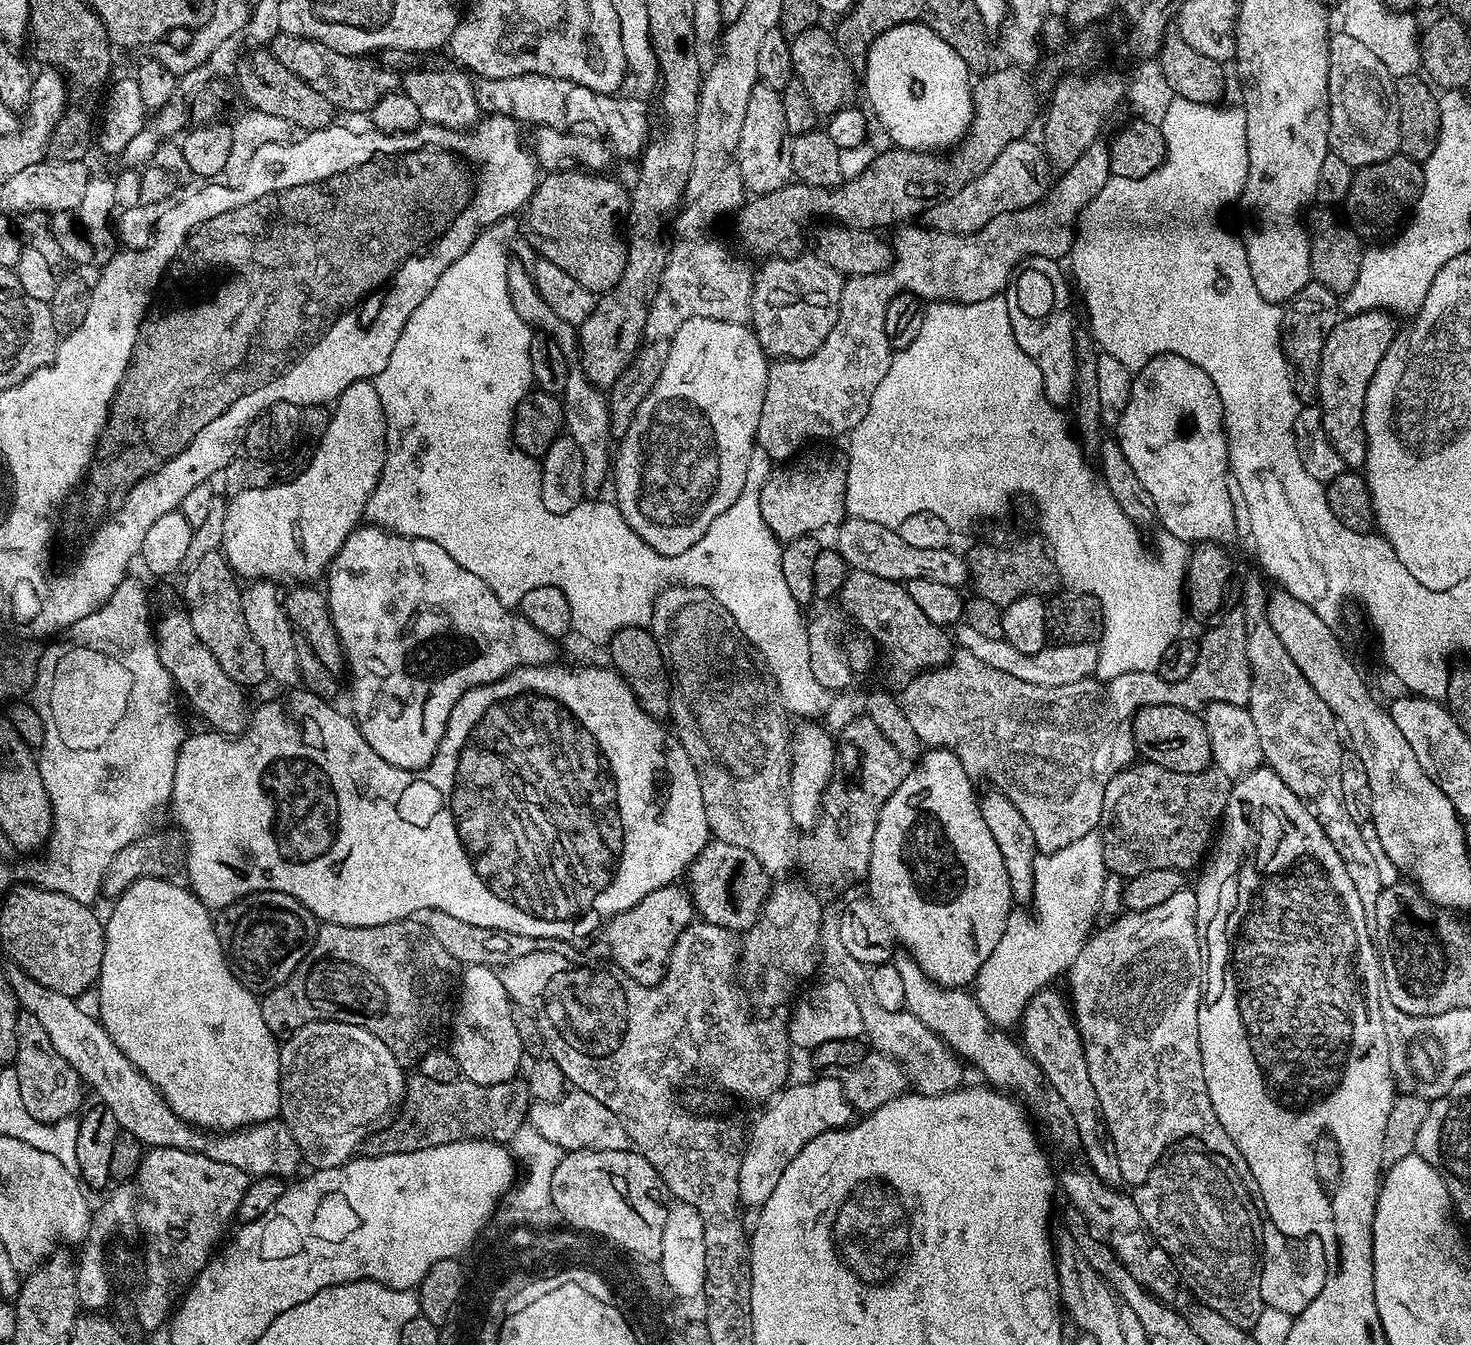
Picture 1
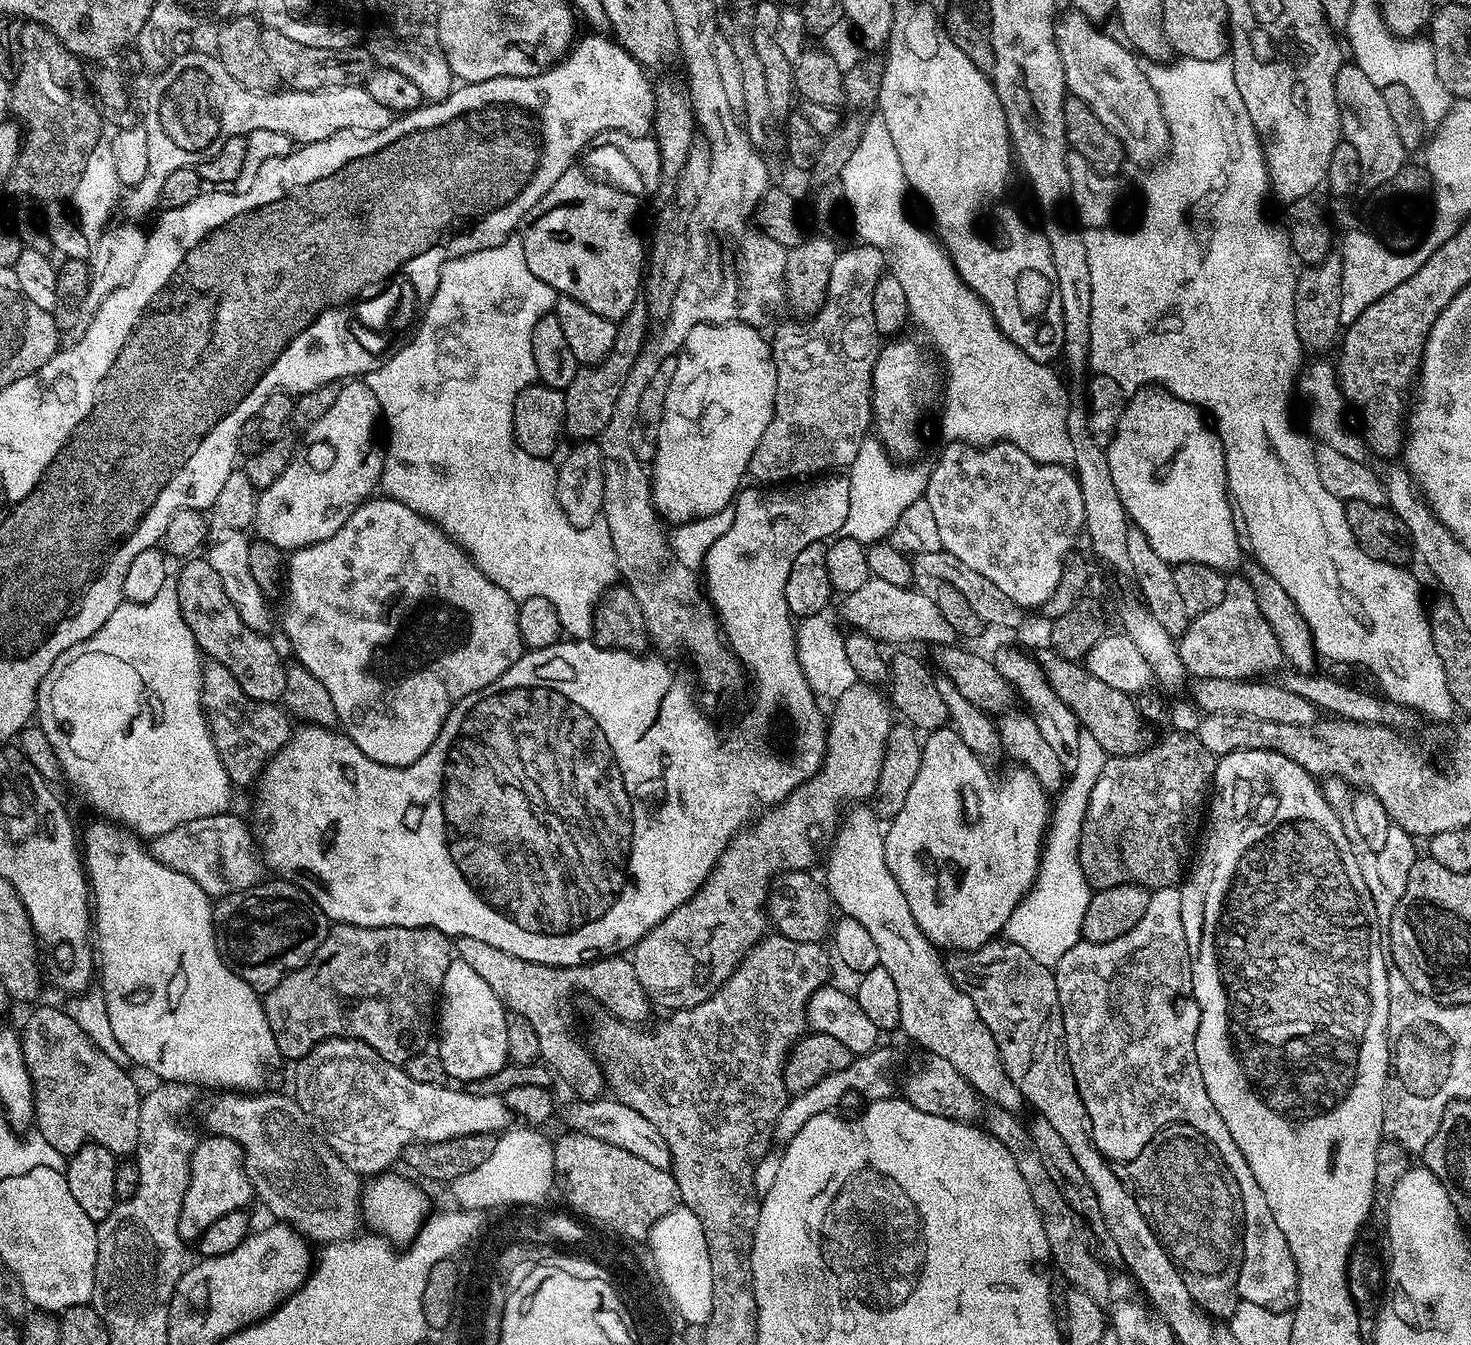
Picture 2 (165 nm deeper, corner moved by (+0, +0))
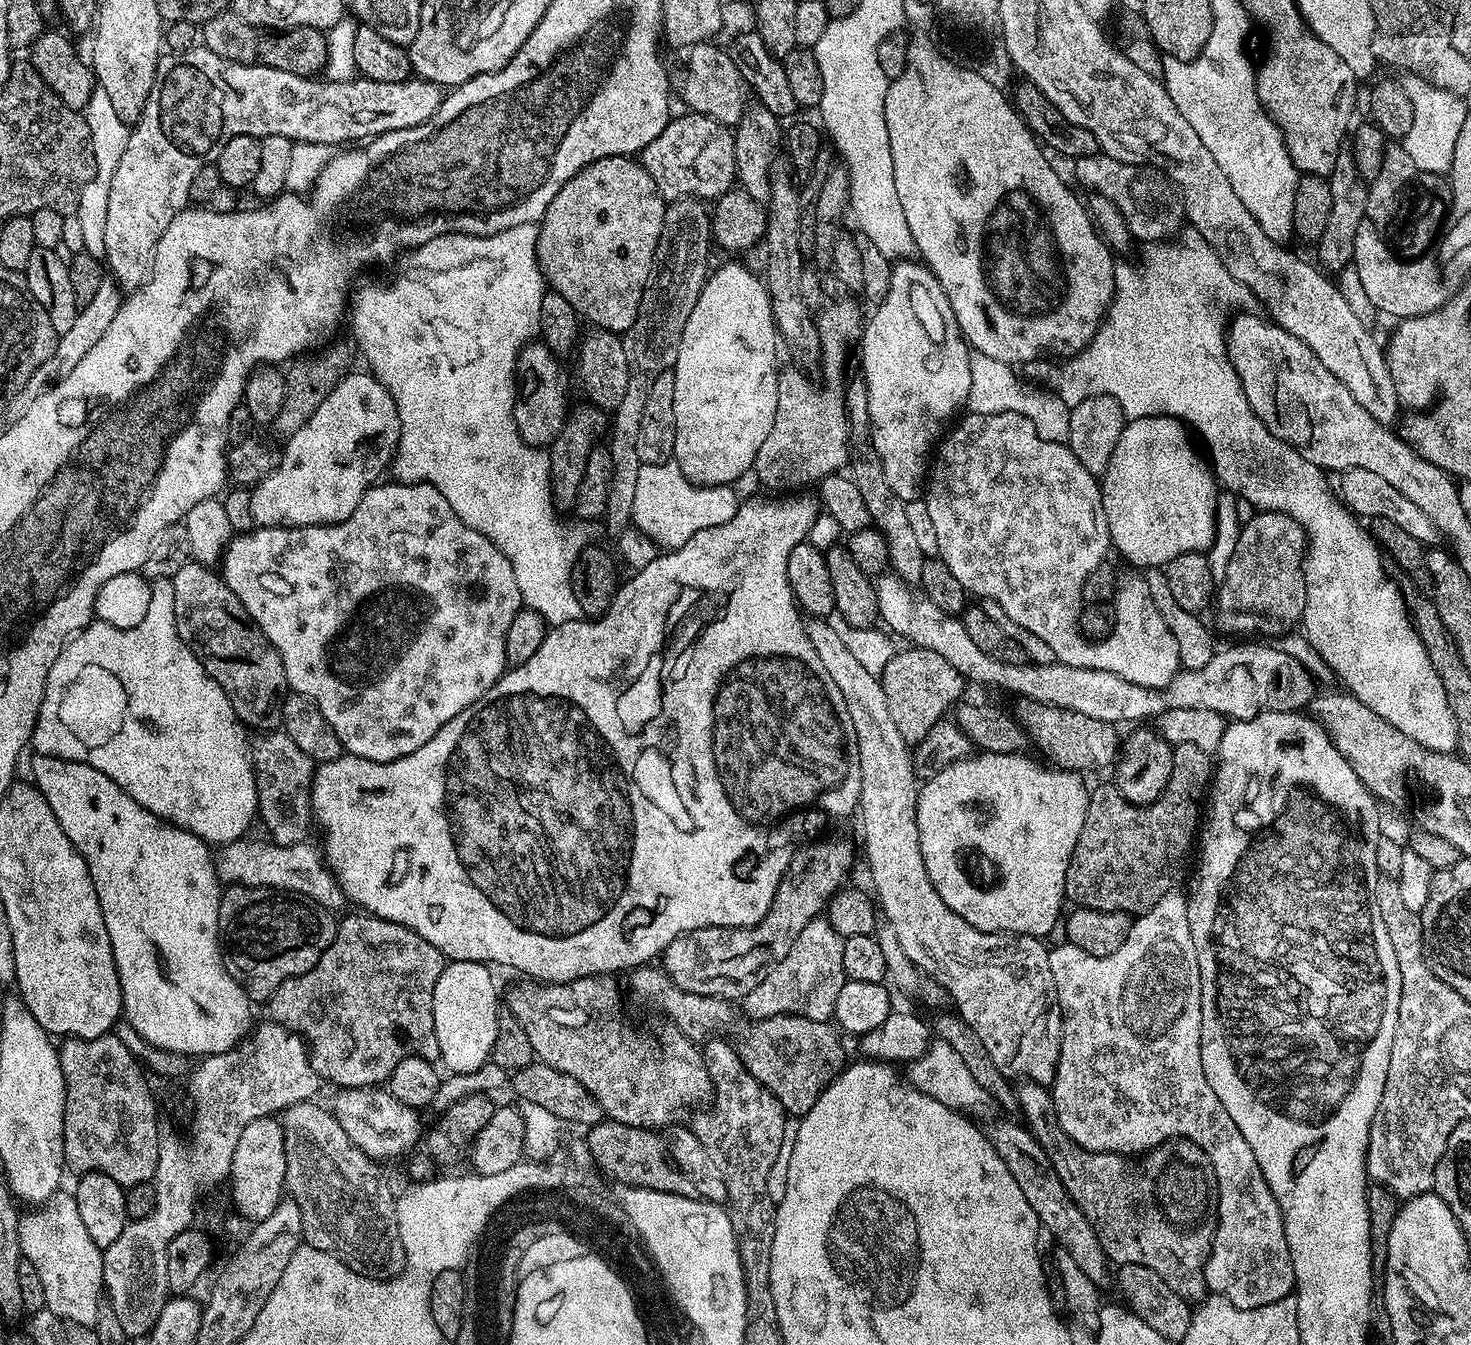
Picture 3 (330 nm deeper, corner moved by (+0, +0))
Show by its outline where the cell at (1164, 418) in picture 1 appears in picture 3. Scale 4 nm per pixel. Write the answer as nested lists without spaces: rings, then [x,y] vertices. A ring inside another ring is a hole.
[[[1172,416],[1129,419],[1100,480],[1102,506],[1106,510],[1112,548],[1120,551],[1130,563],[1137,564],[1140,570],[1163,569],[1165,564],[1178,558],[1178,554],[1204,552],[1212,545],[1216,533],[1218,481],[1211,463],[1202,452],[1200,457],[1188,435],[1189,429]]]

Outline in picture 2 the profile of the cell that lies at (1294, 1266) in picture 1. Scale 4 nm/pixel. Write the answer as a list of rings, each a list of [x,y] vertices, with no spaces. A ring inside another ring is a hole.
[[[1173,886],[1157,888],[1152,892],[1150,906],[1146,906],[1146,914],[1142,914],[1142,922],[1138,922],[1134,930],[1114,938],[1114,942],[1095,944],[1081,939],[1062,955],[1054,971],[1070,1070],[1074,1070],[1078,1094],[1088,1115],[1092,1142],[1105,1158],[1137,1156],[1151,1140],[1156,1139],[1162,1128],[1170,1124],[1194,1126],[1200,1137],[1214,1145],[1240,1195],[1243,1251],[1238,1256],[1236,1295],[1243,1302],[1254,1302],[1254,1306],[1288,1312],[1295,1309],[1298,1295],[1298,1274],[1290,1246],[1278,1230],[1270,1214],[1270,1206],[1266,1206],[1262,1186],[1258,1186],[1246,1158],[1242,1158],[1242,1150],[1238,1150],[1234,1138],[1230,1138],[1230,1130],[1226,1128],[1226,1122],[1222,1122],[1222,1114],[1214,1110],[1214,1102],[1210,1102],[1210,1094],[1206,1094],[1206,1082],[1202,1082],[1202,1070],[1198,1070],[1196,1031],[1200,1007],[1192,993],[1194,956],[1190,944],[1188,948],[1188,940],[1190,933],[1182,922],[1180,889]]]

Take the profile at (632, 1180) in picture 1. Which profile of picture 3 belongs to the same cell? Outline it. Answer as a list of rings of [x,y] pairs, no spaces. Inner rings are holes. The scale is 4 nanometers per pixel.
[[[603,1119],[599,1124],[587,1129],[586,1139],[592,1143],[593,1152],[599,1156],[601,1163],[609,1168],[615,1176],[624,1179],[628,1184],[665,1191],[666,1194],[678,1194],[691,1200],[697,1199],[698,1193],[694,1182],[682,1174],[680,1167],[672,1161],[666,1151],[666,1144],[659,1140],[655,1131],[647,1128],[626,1126],[622,1122]]]

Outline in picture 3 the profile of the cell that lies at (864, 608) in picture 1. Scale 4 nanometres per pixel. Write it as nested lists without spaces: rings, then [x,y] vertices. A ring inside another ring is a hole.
[[[1025,698],[1017,699],[1015,703],[1017,704],[1016,710],[1014,709],[1014,716],[1026,731],[1029,741],[1033,745],[1036,743],[1046,756],[1044,758],[1055,767],[1063,768],[1065,772],[1089,774],[1088,772],[1096,772],[1099,768],[1109,767],[1111,769],[1117,763],[1122,747],[1122,736],[1116,733],[1118,731],[1117,725],[1098,722],[1098,718],[1089,718],[1087,714],[1078,714],[1078,710],[1066,710],[1053,704],[1043,704]]]

